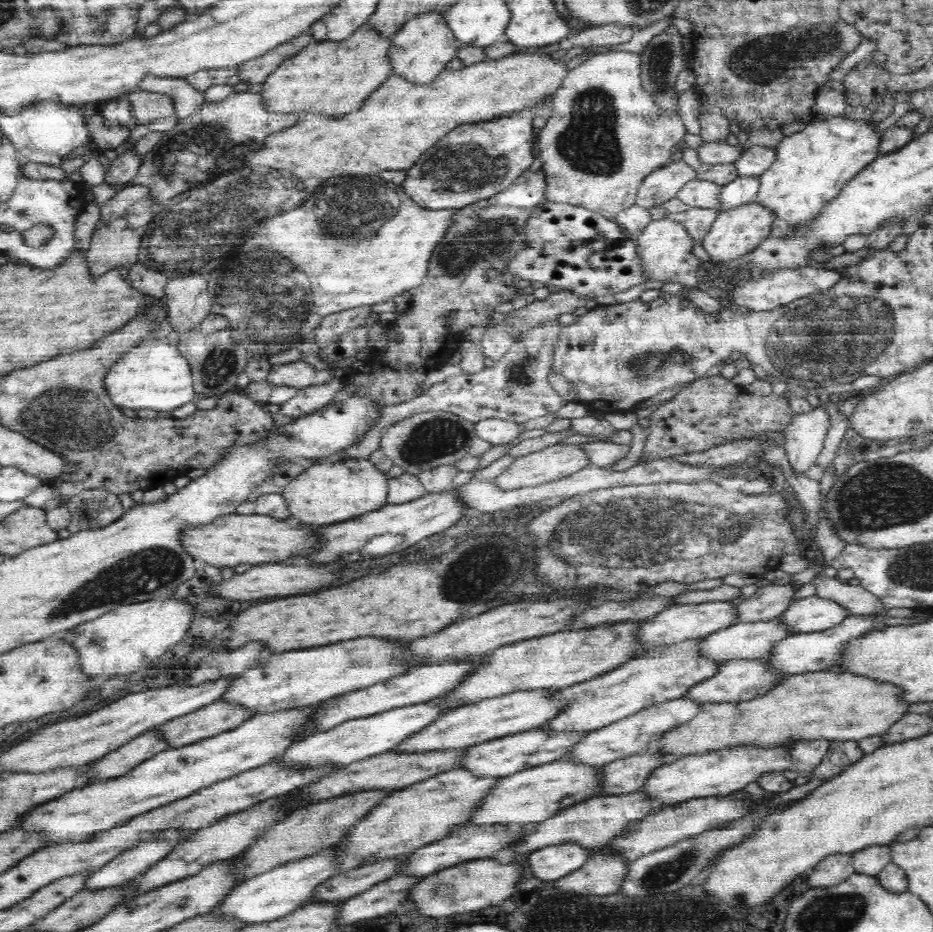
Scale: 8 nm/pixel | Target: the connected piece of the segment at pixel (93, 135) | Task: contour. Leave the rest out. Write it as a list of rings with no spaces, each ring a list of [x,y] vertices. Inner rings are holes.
[[[87,106],[84,111],[85,123],[92,142],[103,151],[112,151],[126,143],[130,137],[131,126],[121,127],[106,124],[100,112]]]

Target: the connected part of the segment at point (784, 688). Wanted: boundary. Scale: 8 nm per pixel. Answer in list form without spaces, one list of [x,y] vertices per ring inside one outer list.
[[[835,669],[786,675],[780,685],[752,700],[737,703],[702,703],[699,711],[690,720],[667,730],[646,749],[650,752],[660,751],[664,755],[662,765],[667,765],[689,755],[722,750],[724,747],[735,746],[736,743],[756,743],[771,747],[788,739],[797,741],[826,738],[832,741],[845,739],[859,741],[867,736],[879,738],[899,718],[908,713],[909,705],[910,702],[904,699],[902,686],[866,678],[864,675],[837,672]]]

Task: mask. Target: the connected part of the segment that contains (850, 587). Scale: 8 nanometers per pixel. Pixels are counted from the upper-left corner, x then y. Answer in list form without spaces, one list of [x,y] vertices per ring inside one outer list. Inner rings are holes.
[[[813,578],[810,582],[816,587],[820,598],[827,598],[847,608],[849,615],[870,615],[874,611],[889,613],[884,610],[882,599],[868,592],[859,584],[837,578]]]

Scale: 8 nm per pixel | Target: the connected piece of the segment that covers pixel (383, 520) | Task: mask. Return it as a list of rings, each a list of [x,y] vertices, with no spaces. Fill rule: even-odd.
[[[456,486],[439,493],[428,493],[418,500],[403,502],[400,504],[387,503],[378,510],[354,518],[326,525],[326,528],[318,528],[318,534],[326,540],[326,546],[314,554],[314,564],[328,564],[328,562],[354,562],[358,558],[368,558],[376,554],[384,555],[384,546],[390,548],[390,552],[400,552],[412,544],[420,542],[422,538],[444,532],[450,526],[454,526],[458,520],[467,515],[466,505],[462,503],[460,495],[456,493]],[[384,536],[402,536],[404,542],[390,546],[384,542]]]

